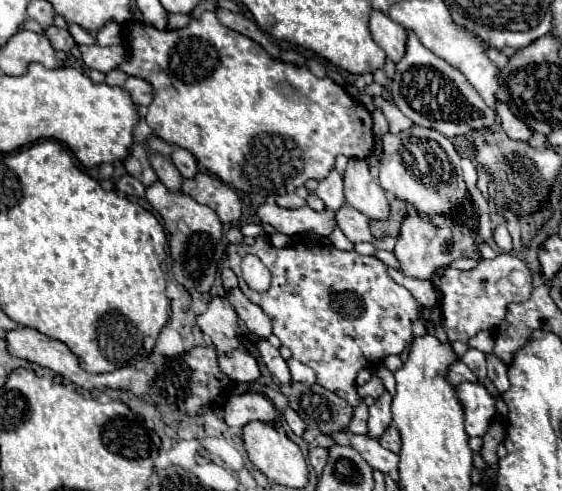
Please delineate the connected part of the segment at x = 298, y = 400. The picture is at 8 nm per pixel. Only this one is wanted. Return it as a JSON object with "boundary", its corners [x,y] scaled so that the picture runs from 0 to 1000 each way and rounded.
{"boundary":[[[520,778],[509,790],[509,807],[516,831],[530,839],[530,847],[544,859],[548,872],[559,872],[584,888],[616,880],[630,847],[630,831],[616,815],[569,782],[548,786]]]}

